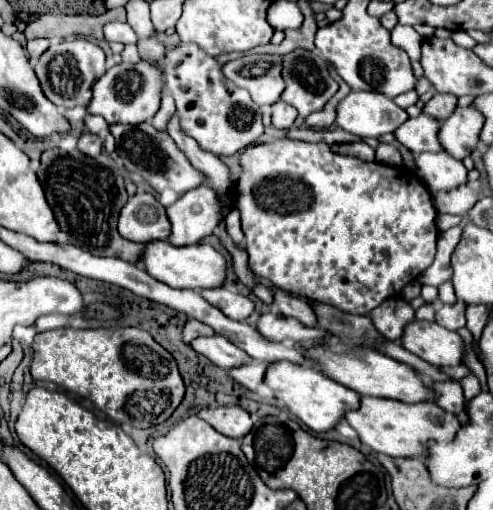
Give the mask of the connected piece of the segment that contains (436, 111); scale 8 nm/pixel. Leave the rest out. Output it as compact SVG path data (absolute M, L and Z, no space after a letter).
M434 94L434 98L424 104L422 112L428 114L430 118L436 118L438 122L444 122L454 112L456 102L458 102L458 98L452 94Z

